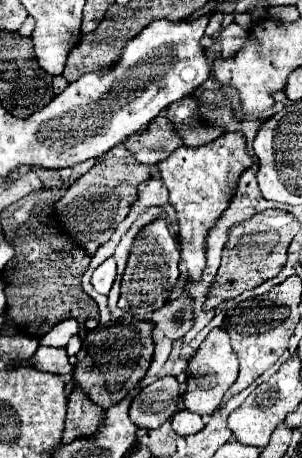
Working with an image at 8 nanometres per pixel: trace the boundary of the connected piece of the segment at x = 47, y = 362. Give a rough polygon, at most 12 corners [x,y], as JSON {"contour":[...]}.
{"contour":[[39,346],[31,364],[53,374],[71,374],[65,348]]}

